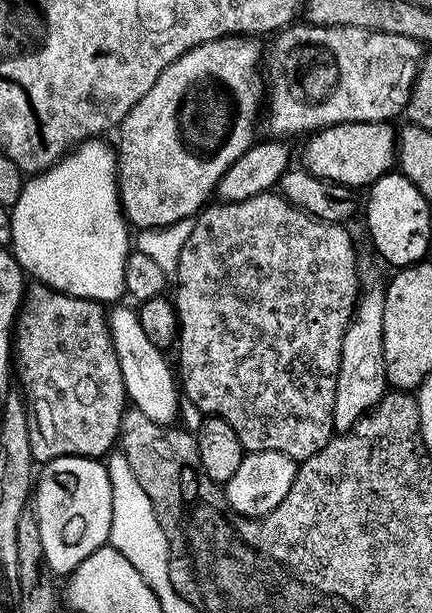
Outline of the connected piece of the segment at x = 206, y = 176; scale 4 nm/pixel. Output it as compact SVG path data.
M236 35L234 37L218 37L212 41L203 41L200 45L197 45L182 53L176 61L169 63L169 67L165 67L165 71L161 71L161 75L157 75L157 83L153 83L153 87L149 87L149 91L140 99L139 102L134 105L129 112L125 115L125 119L119 122L117 126L117 134L119 133L119 145L117 144L117 160L119 163L119 202L123 205L123 216L127 218L128 222L136 230L141 229L160 229L166 225L172 225L177 223L181 219L186 217L194 218L196 214L200 212L212 200L213 194L216 192L221 175L225 175L225 171L229 171L229 167L233 163L237 163L237 159L241 159L241 155L245 155L245 151L249 151L249 147L254 145L257 140L257 134L255 134L255 120L259 117L259 81L255 78L255 72L259 69L259 60L264 60L265 49L258 45L256 38L251 35Z

